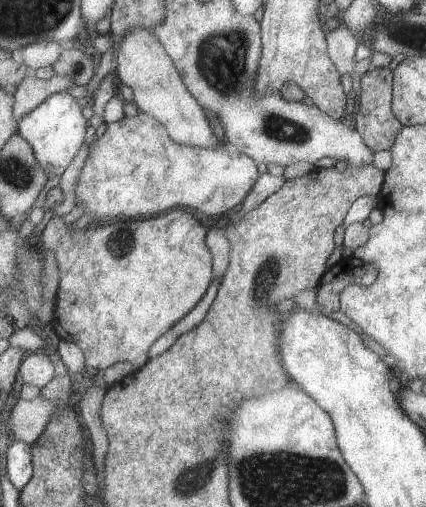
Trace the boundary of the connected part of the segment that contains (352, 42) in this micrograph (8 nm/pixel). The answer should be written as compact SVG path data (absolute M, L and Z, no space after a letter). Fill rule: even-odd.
M342 23L327 32L328 50L340 74L362 77L372 69L372 60L356 60L357 48L362 38Z

